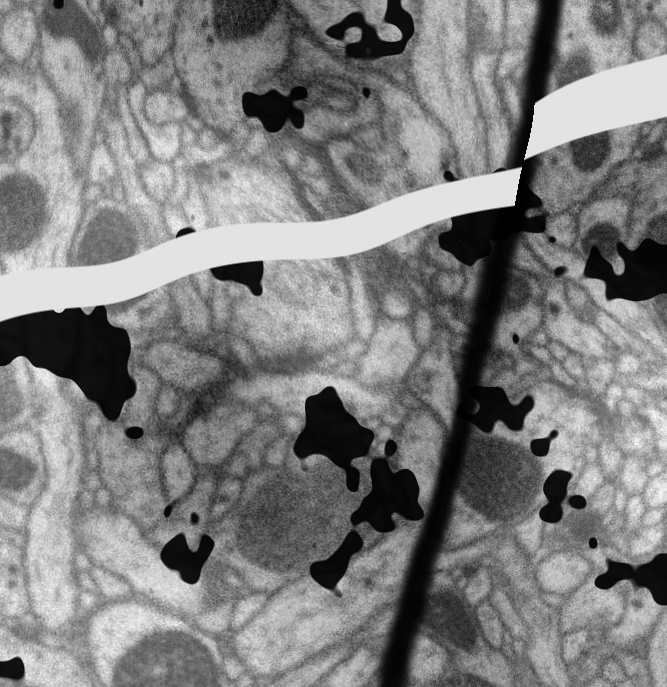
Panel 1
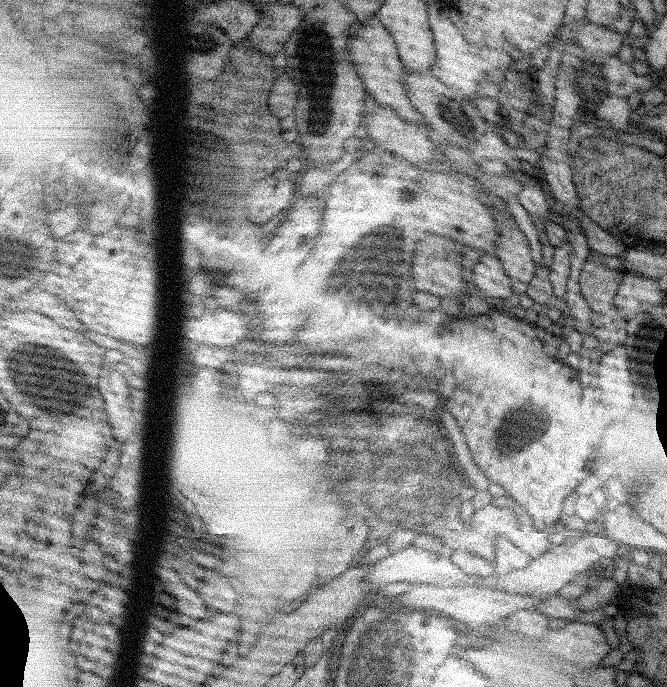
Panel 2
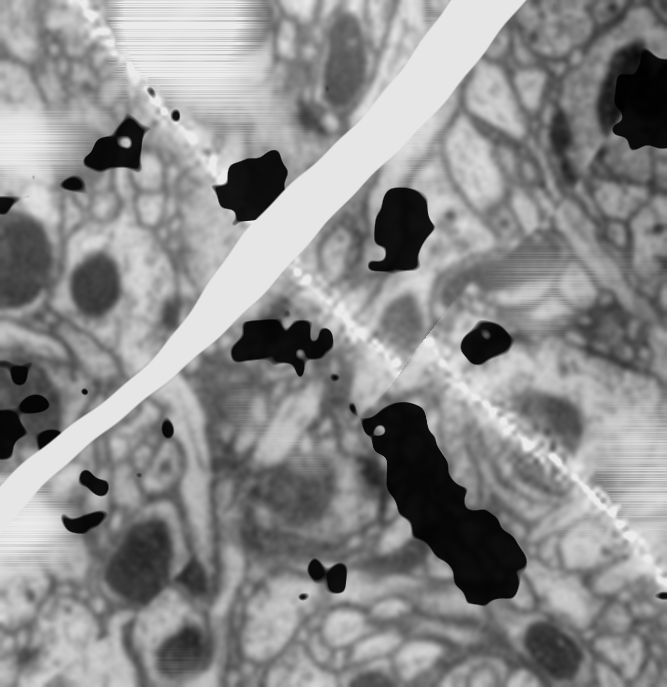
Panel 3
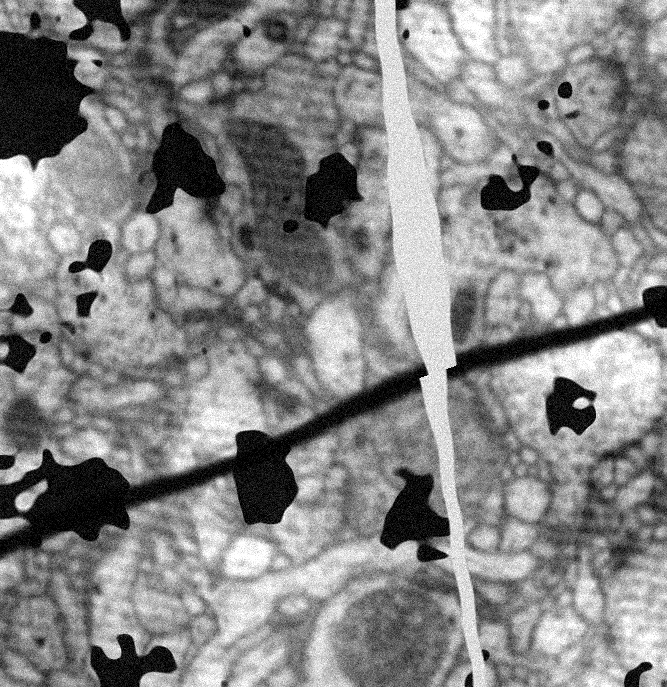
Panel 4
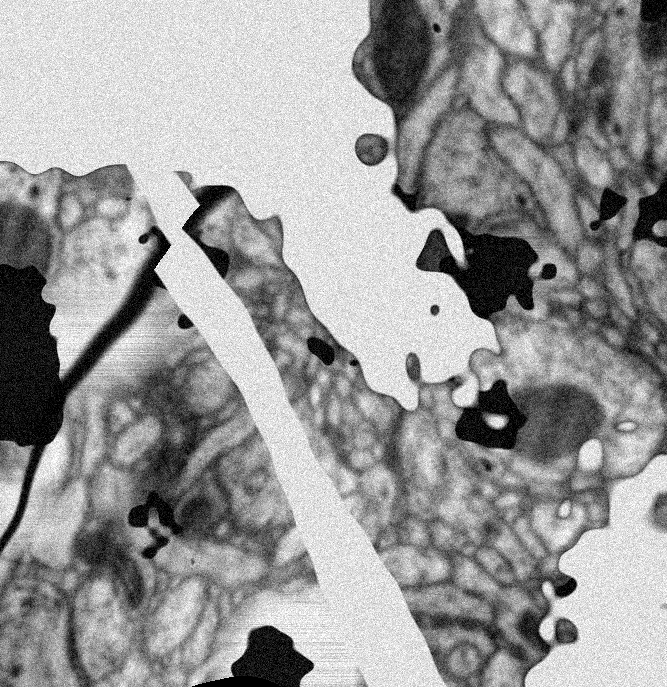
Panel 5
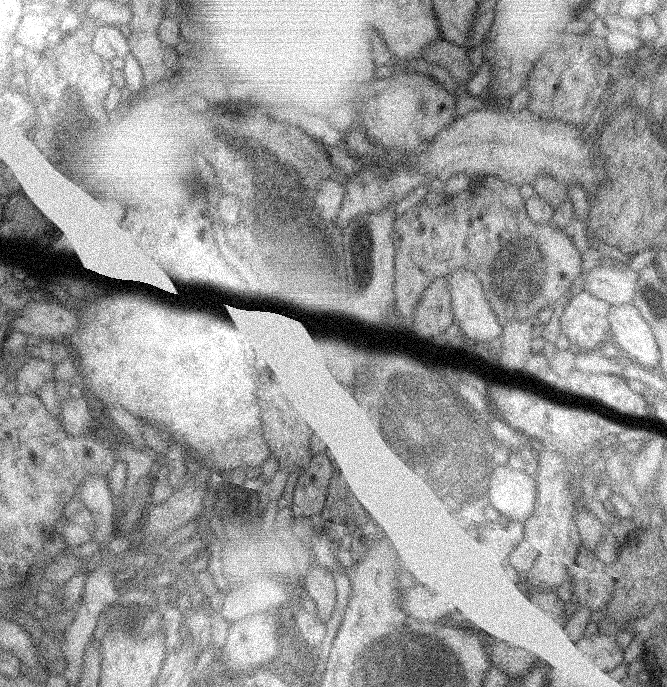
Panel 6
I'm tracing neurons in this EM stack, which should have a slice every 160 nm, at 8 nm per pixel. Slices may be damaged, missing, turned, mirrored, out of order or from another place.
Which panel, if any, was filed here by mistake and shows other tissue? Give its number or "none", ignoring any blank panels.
none

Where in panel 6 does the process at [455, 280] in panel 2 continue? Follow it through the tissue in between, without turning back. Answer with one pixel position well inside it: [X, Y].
[433, 313]

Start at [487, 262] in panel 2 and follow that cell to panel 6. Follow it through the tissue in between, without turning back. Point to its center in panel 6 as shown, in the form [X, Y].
[472, 307]

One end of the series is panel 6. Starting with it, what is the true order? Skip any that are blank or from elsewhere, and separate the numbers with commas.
6, 4, 2, 5, 3, 1

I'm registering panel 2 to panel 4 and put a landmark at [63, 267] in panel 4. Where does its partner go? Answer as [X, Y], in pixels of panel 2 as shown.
[46, 248]

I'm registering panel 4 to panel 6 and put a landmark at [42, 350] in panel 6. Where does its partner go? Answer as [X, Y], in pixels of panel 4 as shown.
[79, 417]

